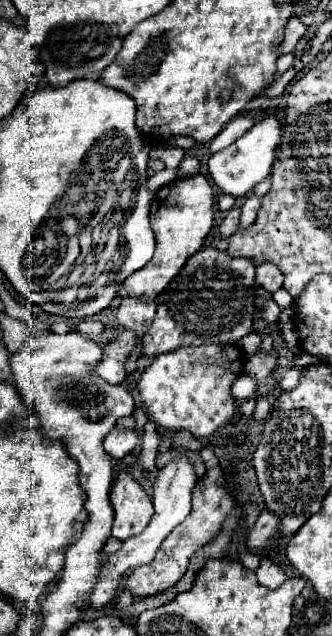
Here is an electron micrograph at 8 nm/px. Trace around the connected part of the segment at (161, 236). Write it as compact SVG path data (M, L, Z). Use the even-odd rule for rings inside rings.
M205 175L181 177L169 183L169 205L159 201L159 205L153 205L151 209L151 229L157 241L155 255L141 271L131 273L123 281L123 289L127 291L127 297L141 301L157 299L157 295L169 285L169 281L185 265L185 259L193 251L199 251L199 247L203 245L207 233L213 227L213 205L215 205L215 189Z

